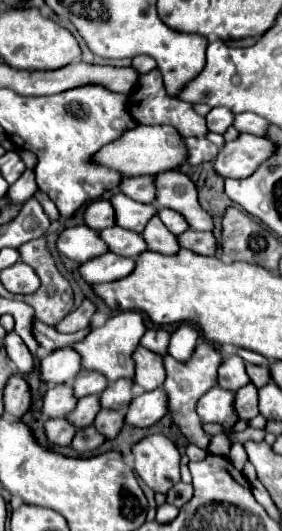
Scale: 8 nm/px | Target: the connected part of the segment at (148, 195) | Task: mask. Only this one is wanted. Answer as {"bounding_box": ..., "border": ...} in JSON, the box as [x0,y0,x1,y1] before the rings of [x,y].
{"bounding_box":[118,176,154,204],"border":[[[138,176],[138,178],[122,178],[118,192],[126,194],[136,202],[150,204],[154,202],[154,176]]]}

